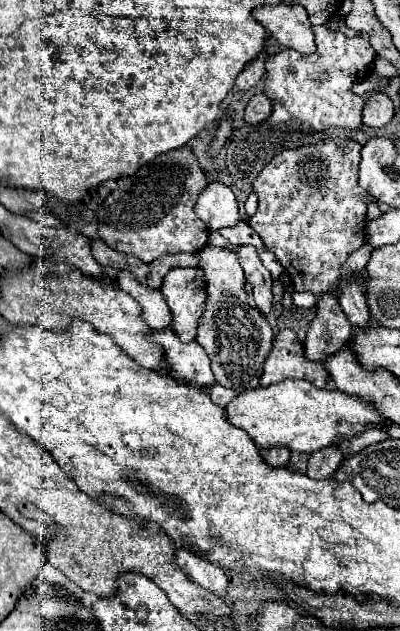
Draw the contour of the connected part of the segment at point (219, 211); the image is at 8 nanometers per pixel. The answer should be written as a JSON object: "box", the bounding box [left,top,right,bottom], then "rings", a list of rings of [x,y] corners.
{"box":[194,183,244,231],"rings":[[[210,183],[198,197],[198,205],[194,207],[194,211],[210,231],[234,227],[244,219],[238,211],[238,201],[232,189],[222,183]]]}

